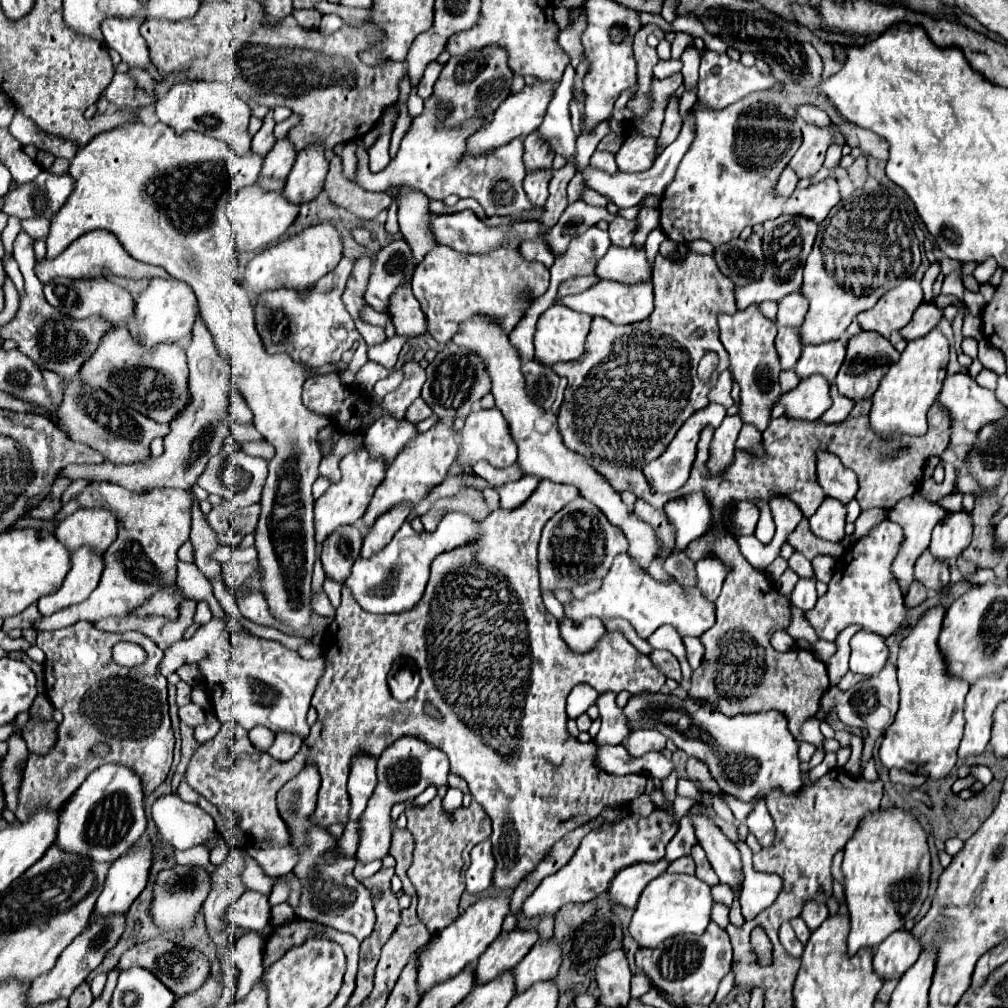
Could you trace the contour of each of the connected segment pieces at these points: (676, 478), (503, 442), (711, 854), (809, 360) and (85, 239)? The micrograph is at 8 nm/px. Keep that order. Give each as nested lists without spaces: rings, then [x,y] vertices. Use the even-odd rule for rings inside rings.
[[[708,404],[706,408],[702,408],[696,414],[692,414],[684,422],[684,426],[678,430],[678,434],[670,442],[670,446],[664,450],[664,454],[644,466],[644,476],[650,482],[650,486],[656,488],[658,492],[676,492],[676,490],[680,490],[684,486],[684,482],[688,480],[688,476],[690,476],[690,468],[692,468],[692,462],[694,462],[694,456],[696,456],[696,442],[698,442],[700,430],[704,426],[718,428],[725,417],[726,408],[720,406],[720,404]]]
[[[498,408],[478,410],[466,418],[462,434],[460,464],[474,464],[486,460],[494,468],[508,468],[516,462],[518,450],[510,436],[508,422]]]
[[[696,804],[690,810],[690,818],[696,826],[696,836],[700,840],[700,846],[704,848],[714,872],[720,878],[720,884],[726,884],[732,888],[732,892],[738,892],[742,886],[742,862],[740,862],[740,852],[736,844],[726,838],[706,816],[698,814],[700,804]]]
[[[846,338],[824,342],[818,346],[804,346],[802,356],[798,364],[794,366],[796,370],[818,370],[818,372],[796,372],[800,378],[808,378],[812,374],[822,374],[830,382],[836,378],[842,362],[846,356]]]
[[[92,230],[88,234],[82,234],[76,238],[60,256],[56,258],[44,258],[38,260],[34,266],[34,272],[42,284],[52,282],[54,278],[98,278],[104,274],[116,274],[116,276],[128,276],[128,278],[154,278],[154,276],[166,276],[162,268],[150,268],[148,264],[138,264],[136,260],[126,256],[126,250],[116,242],[116,236],[110,236],[110,232]],[[128,262],[134,266],[128,266]]]

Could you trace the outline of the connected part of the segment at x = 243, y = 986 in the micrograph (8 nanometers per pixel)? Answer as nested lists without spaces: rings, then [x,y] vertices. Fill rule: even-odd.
[[[250,932],[240,942],[236,944],[236,954],[234,954],[234,964],[240,970],[240,980],[238,980],[238,992],[236,998],[240,1000],[250,992],[254,982],[262,976],[262,944],[264,940]]]

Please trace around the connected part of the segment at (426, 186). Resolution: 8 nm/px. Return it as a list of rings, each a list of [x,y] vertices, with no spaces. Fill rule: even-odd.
[[[426,98],[424,112],[414,118],[410,130],[404,134],[394,162],[390,162],[390,166],[380,174],[368,172],[368,152],[362,139],[358,140],[356,154],[360,162],[356,182],[372,192],[384,192],[388,186],[408,186],[422,192],[430,200],[444,200],[450,194],[456,194],[458,198],[474,198],[480,202],[488,218],[514,216],[524,210],[532,210],[534,206],[522,190],[522,180],[526,176],[522,162],[522,138],[514,138],[492,152],[470,156],[466,152],[466,140],[478,132],[478,128],[488,122],[488,118],[468,118],[462,126],[444,126],[446,116],[446,106],[438,98]]]

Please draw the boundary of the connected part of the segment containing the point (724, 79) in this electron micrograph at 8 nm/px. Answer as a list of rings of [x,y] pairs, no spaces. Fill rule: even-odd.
[[[702,52],[700,56],[700,82],[698,82],[698,100],[702,100],[702,104],[710,104],[710,108],[724,108],[726,104],[734,104],[734,100],[740,100],[752,92],[758,90],[768,90],[780,86],[780,82],[768,74],[760,74],[756,66],[746,68],[742,62],[734,62],[730,60],[726,54],[718,54],[718,52]]]

